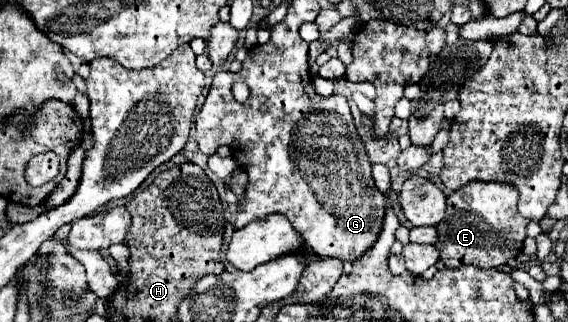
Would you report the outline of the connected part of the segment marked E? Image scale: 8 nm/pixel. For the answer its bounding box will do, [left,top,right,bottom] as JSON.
[437,182,529,268]

